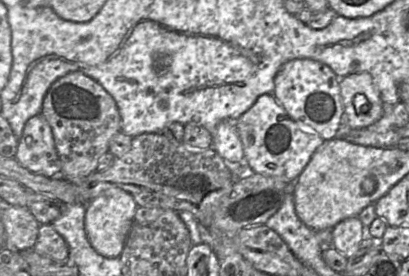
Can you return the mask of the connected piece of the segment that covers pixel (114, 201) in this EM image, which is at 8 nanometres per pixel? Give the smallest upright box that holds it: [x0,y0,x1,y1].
[85,188,137,258]

